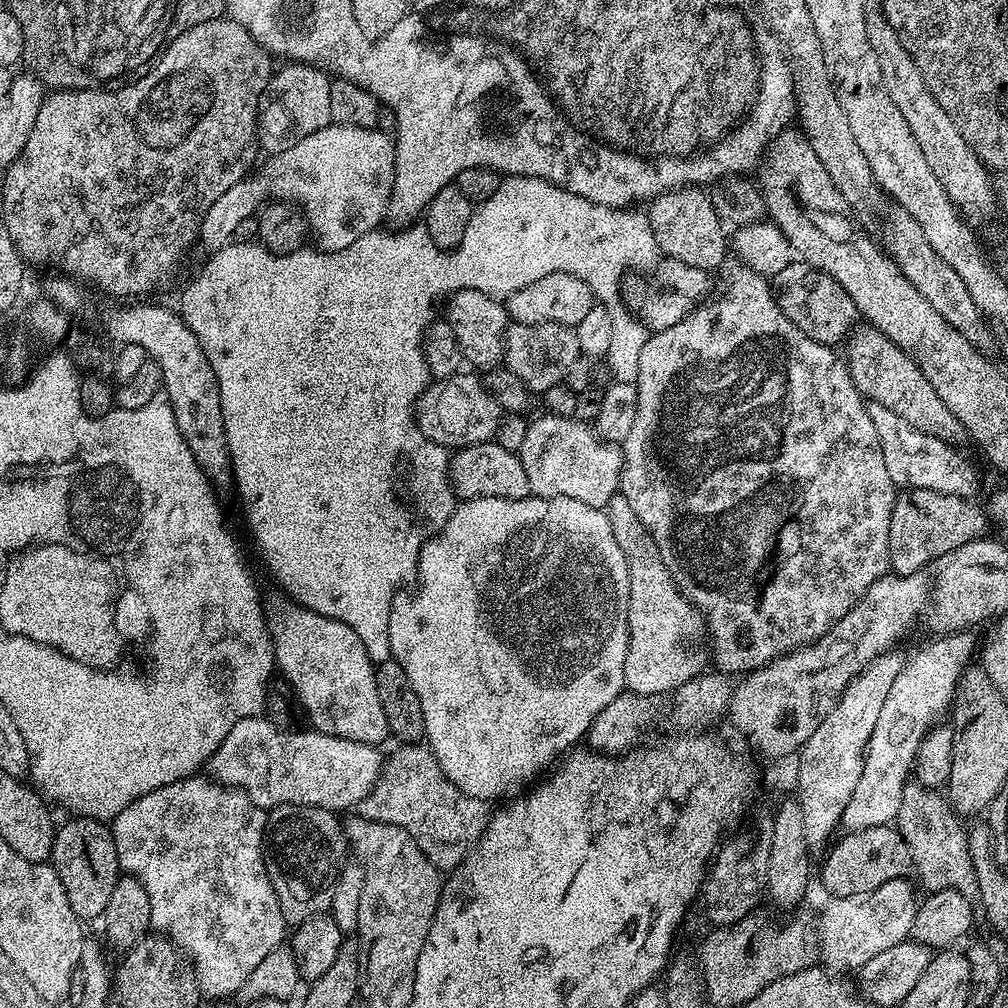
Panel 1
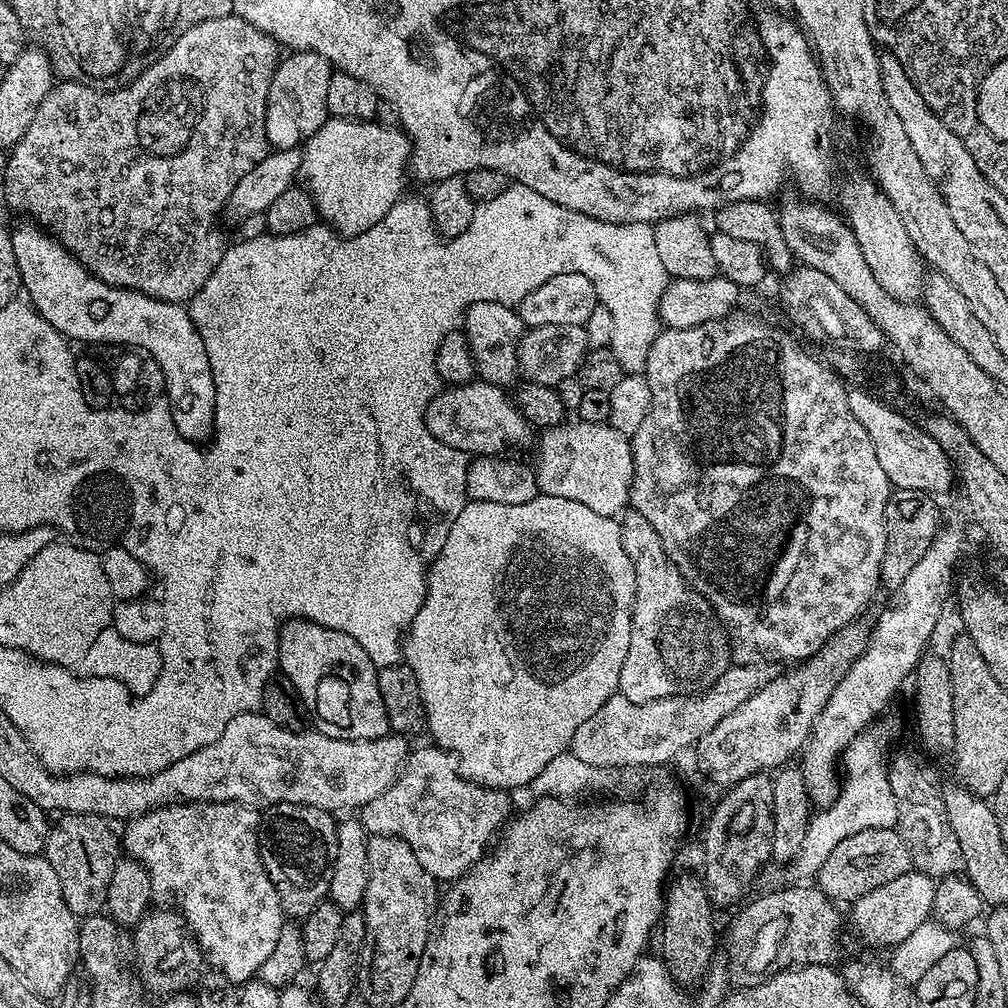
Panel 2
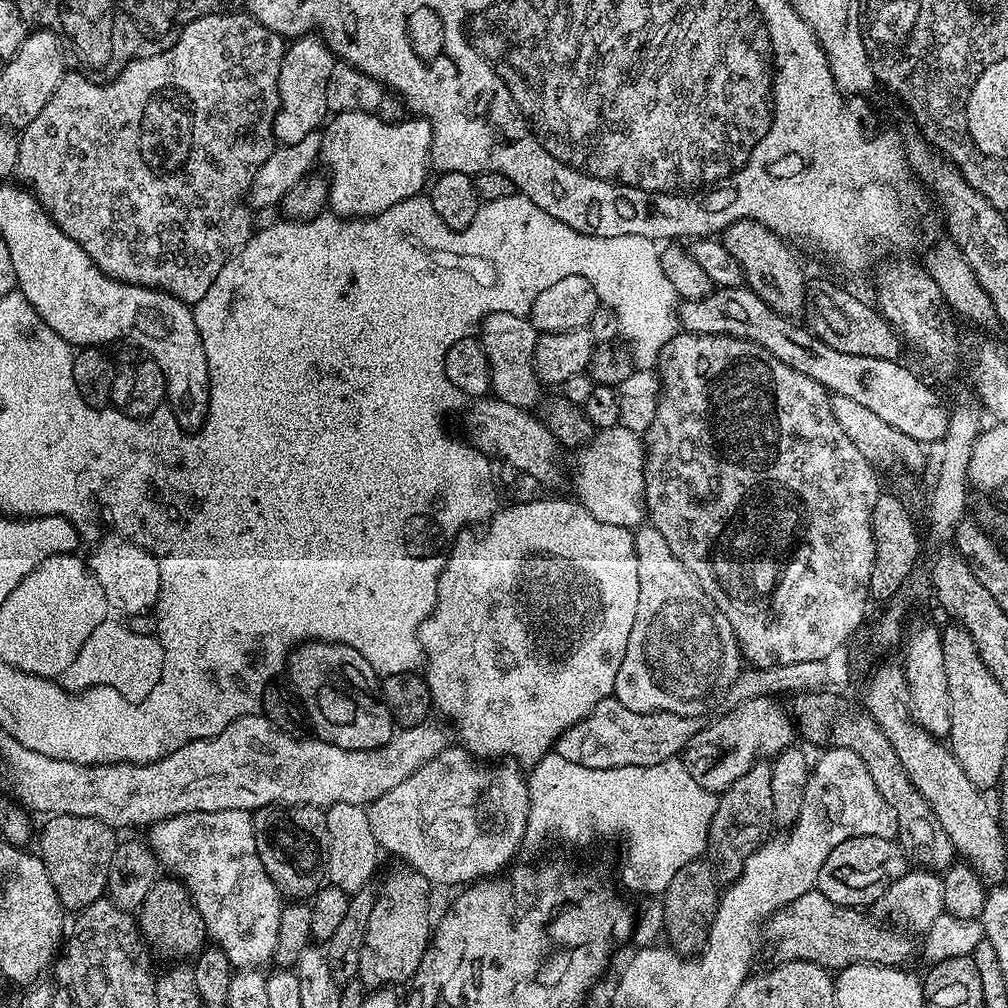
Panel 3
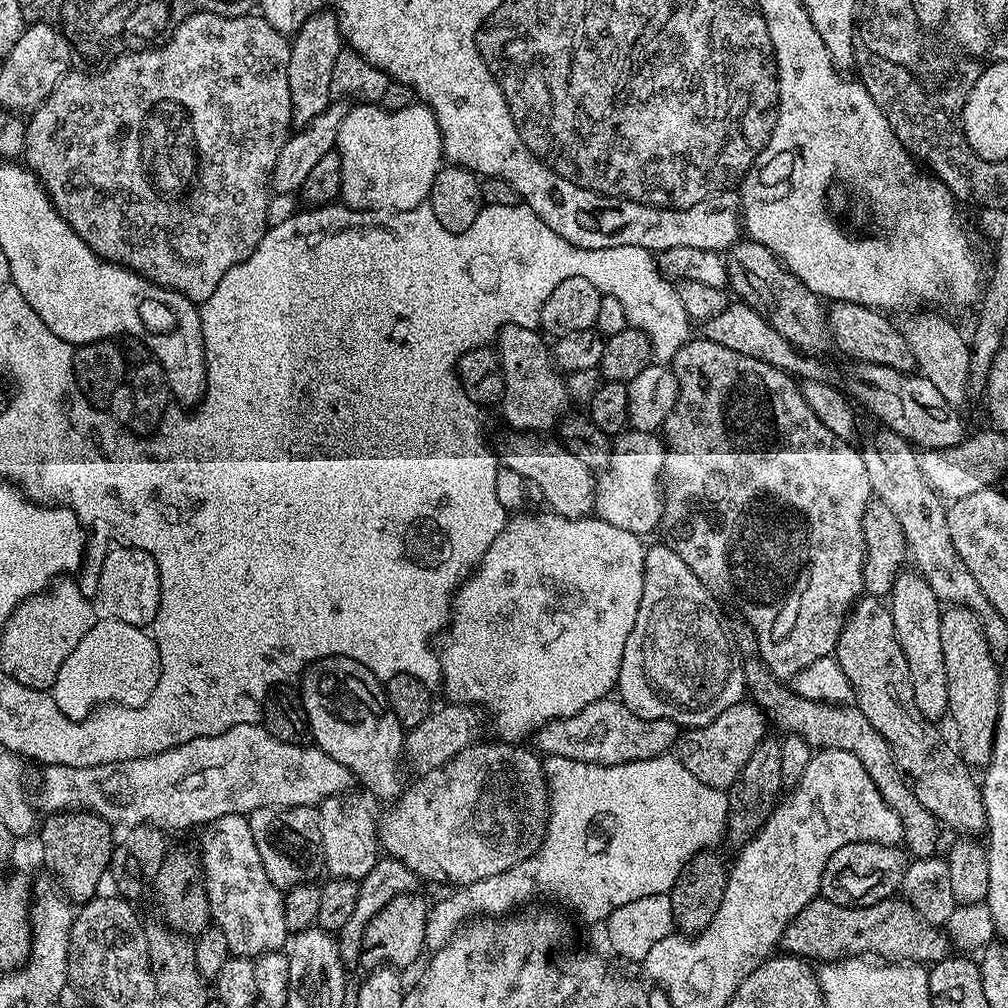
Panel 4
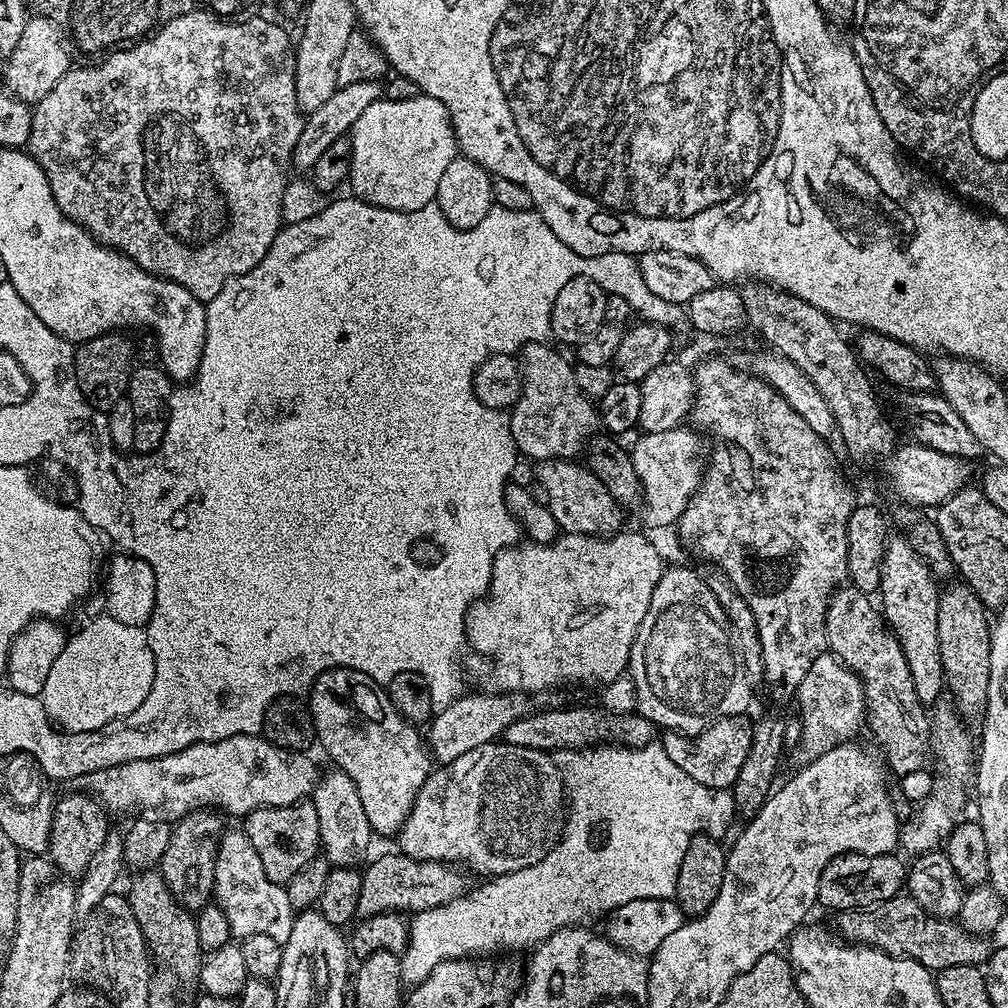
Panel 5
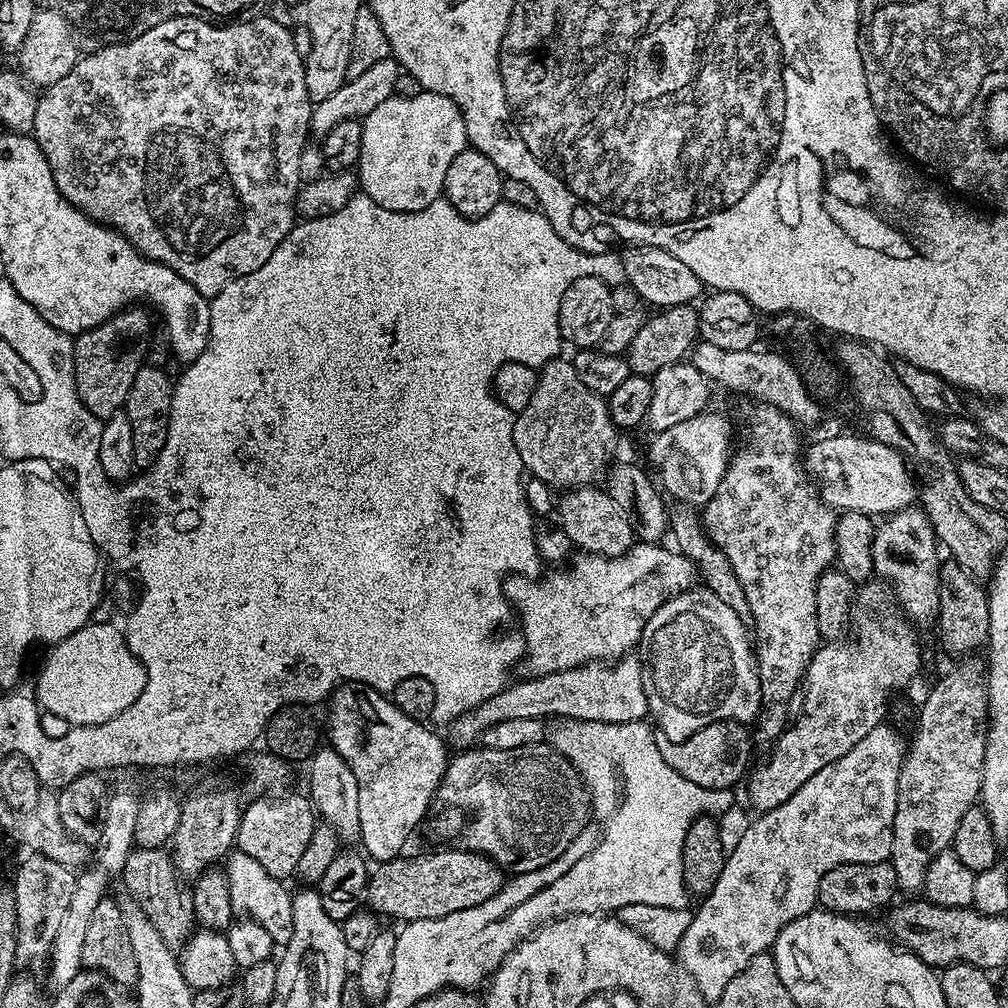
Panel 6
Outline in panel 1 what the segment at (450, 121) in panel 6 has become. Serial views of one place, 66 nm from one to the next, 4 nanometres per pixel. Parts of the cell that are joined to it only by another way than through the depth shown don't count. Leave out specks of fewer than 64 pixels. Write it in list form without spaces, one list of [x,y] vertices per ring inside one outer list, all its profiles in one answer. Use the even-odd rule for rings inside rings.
[[[333,122],[322,130],[314,130],[314,134],[306,134],[290,150],[275,153],[264,168],[262,181],[269,197],[286,200],[303,212],[319,251],[346,250],[362,234],[381,227],[396,177],[395,157],[396,146],[391,135],[379,132],[376,127]]]

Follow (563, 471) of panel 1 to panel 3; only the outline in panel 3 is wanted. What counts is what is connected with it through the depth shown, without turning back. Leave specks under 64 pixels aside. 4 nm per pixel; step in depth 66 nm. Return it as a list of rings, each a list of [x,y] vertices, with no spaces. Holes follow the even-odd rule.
[[[619,426],[599,429],[592,439],[579,449],[576,460],[576,492],[578,503],[598,522],[622,526],[629,530],[643,525],[646,520],[644,506],[644,462],[646,449],[641,433]]]

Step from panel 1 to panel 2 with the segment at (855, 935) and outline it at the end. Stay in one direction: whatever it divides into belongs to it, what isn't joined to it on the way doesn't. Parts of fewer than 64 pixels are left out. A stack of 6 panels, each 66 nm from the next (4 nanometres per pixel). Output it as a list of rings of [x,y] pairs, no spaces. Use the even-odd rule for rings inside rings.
[[[913,870],[851,901],[852,928],[857,938],[864,944],[873,944],[885,950],[906,942],[906,938],[910,938],[910,934],[914,934],[914,930],[918,930],[918,926],[922,926],[933,915],[936,886],[937,881],[933,877]]]

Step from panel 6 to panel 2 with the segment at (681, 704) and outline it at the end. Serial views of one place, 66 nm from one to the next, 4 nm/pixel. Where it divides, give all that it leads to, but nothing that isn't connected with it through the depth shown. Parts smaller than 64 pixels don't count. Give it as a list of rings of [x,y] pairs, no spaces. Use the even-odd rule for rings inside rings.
[[[628,510],[619,517],[618,523],[622,534],[622,550],[626,550],[634,566],[636,583],[630,626],[630,650],[626,650],[626,662],[622,662],[619,695],[630,698],[630,702],[641,704],[654,702],[658,698],[699,694],[714,682],[718,682],[718,678],[722,678],[722,674],[726,674],[726,670],[734,663],[728,634],[708,599],[689,588],[682,574],[678,574],[662,546],[662,538],[658,538],[649,520],[642,518],[642,514],[635,510]]]

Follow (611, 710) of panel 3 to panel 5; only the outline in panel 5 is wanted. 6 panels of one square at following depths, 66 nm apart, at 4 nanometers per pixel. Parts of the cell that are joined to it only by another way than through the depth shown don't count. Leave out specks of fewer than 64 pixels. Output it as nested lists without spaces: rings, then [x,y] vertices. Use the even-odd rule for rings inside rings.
[[[603,707],[596,708],[552,708],[549,712],[533,711],[527,716],[520,717],[510,726],[506,726],[502,740],[510,746],[526,746],[526,750],[542,750],[549,754],[559,754],[565,750],[583,750],[601,742],[615,742],[620,746],[640,748],[644,744],[653,743],[657,739],[656,725],[639,714],[621,714],[619,712],[605,712]]]

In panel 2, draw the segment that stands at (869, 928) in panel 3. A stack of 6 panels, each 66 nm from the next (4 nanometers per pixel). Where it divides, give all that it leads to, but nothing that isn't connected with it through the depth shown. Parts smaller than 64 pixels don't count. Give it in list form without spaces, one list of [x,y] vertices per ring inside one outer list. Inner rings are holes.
[[[818,886],[796,887],[800,888],[784,888],[781,892],[760,896],[750,904],[745,903],[729,924],[726,976],[731,983],[732,980],[736,983],[733,985],[737,989],[758,986],[788,968],[837,963],[840,912],[836,908],[839,907]]]

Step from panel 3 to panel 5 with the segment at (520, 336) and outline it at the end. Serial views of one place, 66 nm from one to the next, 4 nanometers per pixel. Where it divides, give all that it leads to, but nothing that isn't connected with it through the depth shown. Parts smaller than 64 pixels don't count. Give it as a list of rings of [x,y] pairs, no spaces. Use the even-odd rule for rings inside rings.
[[[541,342],[520,349],[520,397],[508,417],[517,453],[535,462],[572,460],[598,432],[597,405],[578,390],[573,361],[548,346]]]

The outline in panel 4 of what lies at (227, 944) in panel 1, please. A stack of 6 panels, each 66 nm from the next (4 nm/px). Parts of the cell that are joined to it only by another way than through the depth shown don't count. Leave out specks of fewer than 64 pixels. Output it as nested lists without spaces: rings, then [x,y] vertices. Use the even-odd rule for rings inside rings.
[[[226,814],[226,818],[212,820],[199,829],[200,848],[198,855],[204,868],[204,886],[208,899],[208,914],[211,923],[226,934],[228,951],[232,956],[255,958],[264,952],[279,952],[289,943],[290,933],[284,913],[284,892],[266,878],[266,866],[258,858],[258,846],[254,846],[254,834],[250,834],[247,816]]]

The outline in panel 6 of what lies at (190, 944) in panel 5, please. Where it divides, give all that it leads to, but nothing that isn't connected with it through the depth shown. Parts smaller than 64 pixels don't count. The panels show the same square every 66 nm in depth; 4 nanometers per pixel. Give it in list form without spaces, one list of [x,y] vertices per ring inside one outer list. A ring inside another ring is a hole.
[[[133,847],[131,854],[126,858],[126,866],[122,873],[122,881],[127,895],[133,896],[146,918],[154,924],[154,930],[162,936],[162,942],[173,950],[183,949],[188,943],[188,937],[197,927],[192,901],[191,887],[177,872],[171,855],[163,847],[142,848]]]

